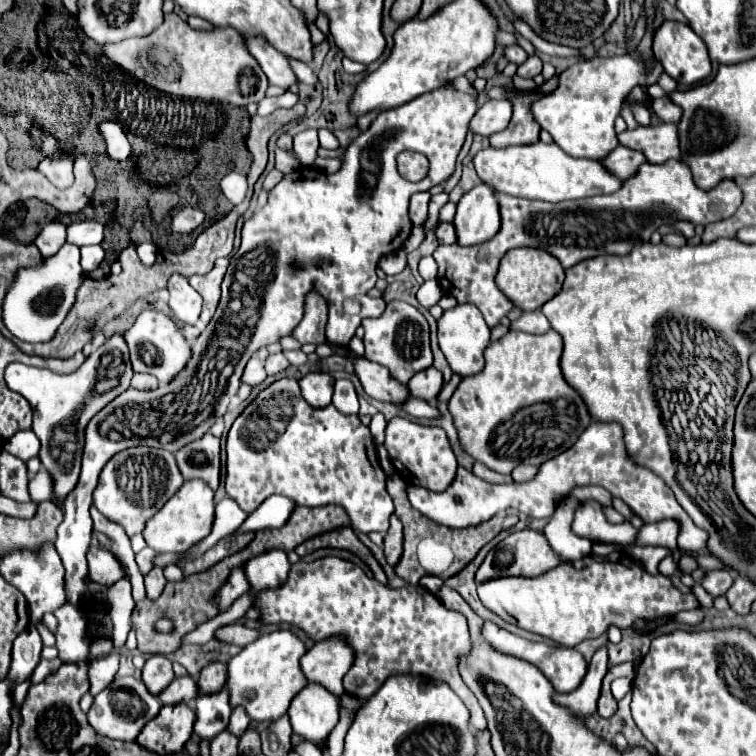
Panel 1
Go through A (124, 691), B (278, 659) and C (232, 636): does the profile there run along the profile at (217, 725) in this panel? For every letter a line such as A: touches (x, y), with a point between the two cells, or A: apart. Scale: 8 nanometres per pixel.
A: apart
B: touches (228, 697)
C: apart

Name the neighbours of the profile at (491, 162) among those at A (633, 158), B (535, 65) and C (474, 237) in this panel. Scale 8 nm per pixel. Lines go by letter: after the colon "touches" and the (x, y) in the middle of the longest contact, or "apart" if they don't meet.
A: touches (609, 170)
B: apart
C: touches (489, 185)

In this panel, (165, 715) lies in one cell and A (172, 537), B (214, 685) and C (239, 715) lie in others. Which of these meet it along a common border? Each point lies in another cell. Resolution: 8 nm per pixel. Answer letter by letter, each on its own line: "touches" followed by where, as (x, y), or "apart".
A: apart
B: apart
C: apart

